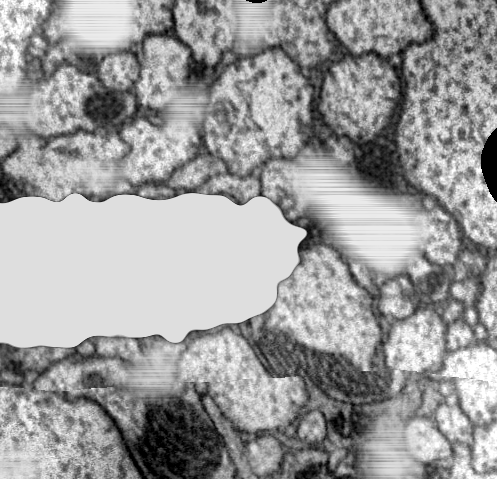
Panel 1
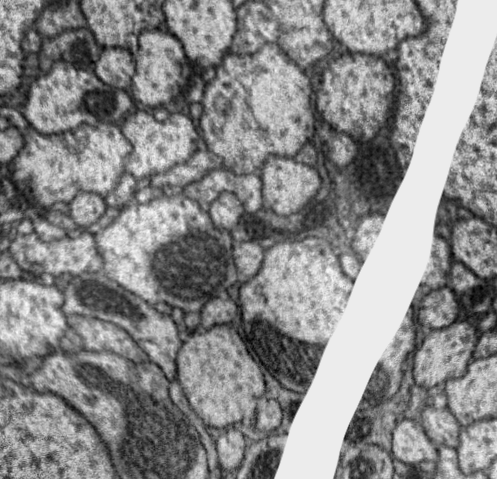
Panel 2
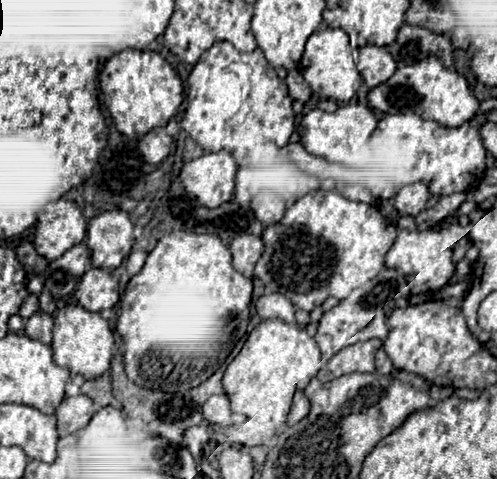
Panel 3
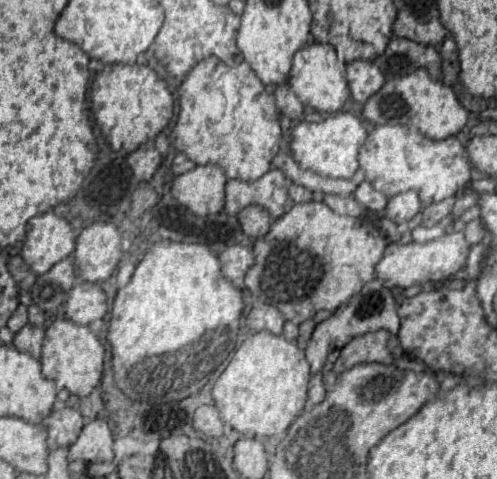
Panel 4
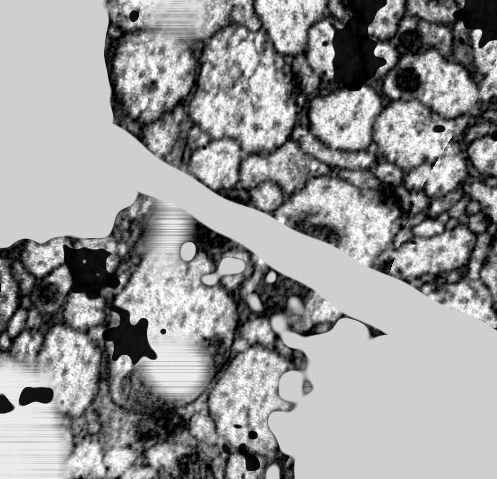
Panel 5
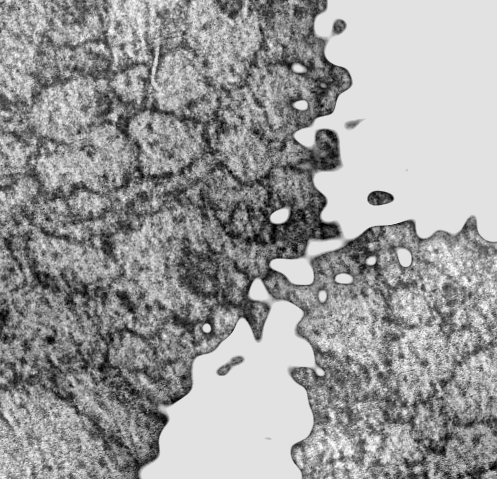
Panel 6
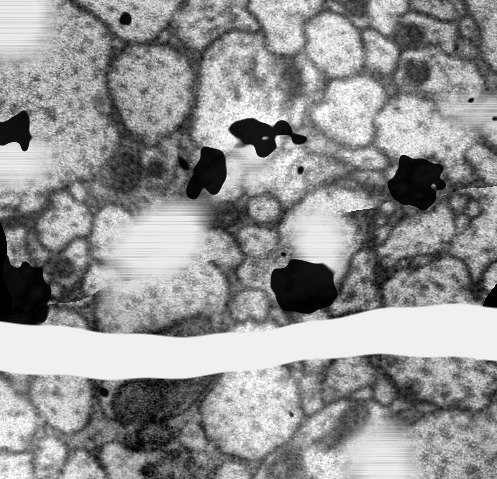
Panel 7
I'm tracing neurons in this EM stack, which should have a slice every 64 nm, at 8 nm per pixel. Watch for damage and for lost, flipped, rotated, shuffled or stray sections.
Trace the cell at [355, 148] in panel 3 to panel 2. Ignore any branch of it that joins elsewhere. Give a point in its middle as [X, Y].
[156, 148]

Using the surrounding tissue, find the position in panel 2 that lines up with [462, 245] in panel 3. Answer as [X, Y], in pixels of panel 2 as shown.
[2, 227]

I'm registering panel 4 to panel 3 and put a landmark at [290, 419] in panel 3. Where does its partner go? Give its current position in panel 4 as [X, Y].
[303, 407]

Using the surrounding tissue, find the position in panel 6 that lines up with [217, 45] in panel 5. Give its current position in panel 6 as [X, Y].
[299, 83]

